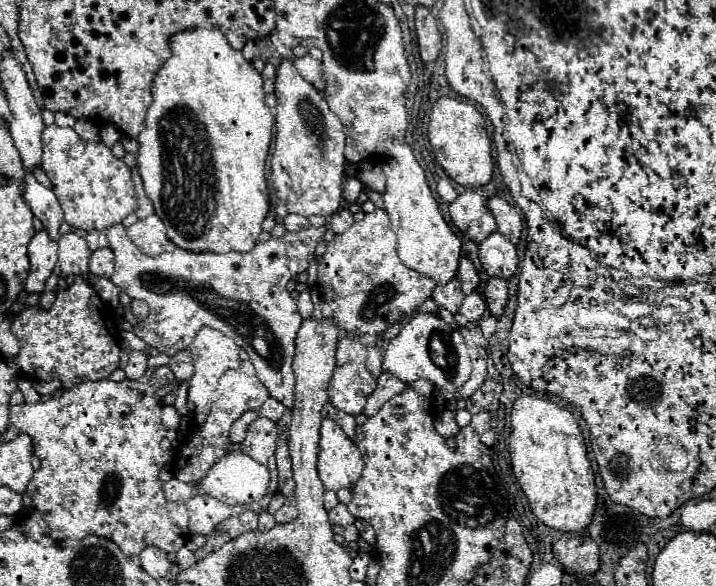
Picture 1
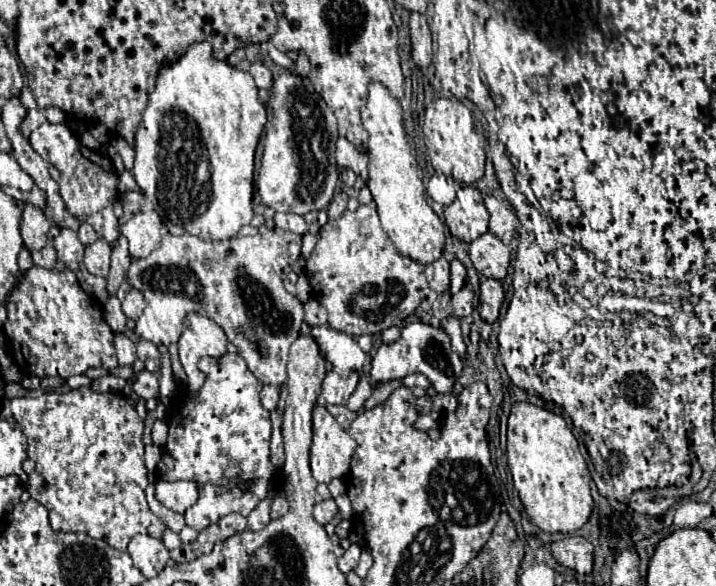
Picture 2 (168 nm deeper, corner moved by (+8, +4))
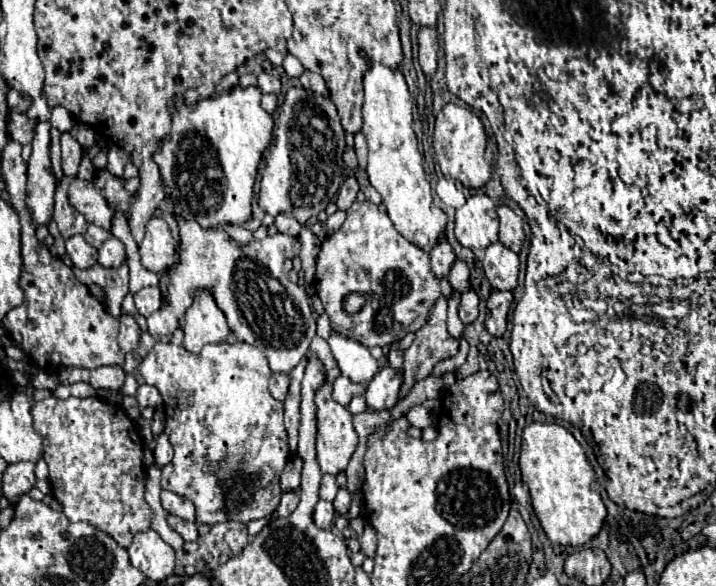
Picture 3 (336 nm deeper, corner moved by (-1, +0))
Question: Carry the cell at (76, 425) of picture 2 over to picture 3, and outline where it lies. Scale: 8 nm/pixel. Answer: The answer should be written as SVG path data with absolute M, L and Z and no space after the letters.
M48 396L36 402L30 410L34 418L34 430L42 436L44 460L50 470L50 484L54 498L62 504L62 512L70 522L88 522L114 538L122 548L128 548L136 534L152 528L152 508L144 500L146 468L144 446L138 434L138 426L128 418L120 404L110 404L98 396L60 400Z

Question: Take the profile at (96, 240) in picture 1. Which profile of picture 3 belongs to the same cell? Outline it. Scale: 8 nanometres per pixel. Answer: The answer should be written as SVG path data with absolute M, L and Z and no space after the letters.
M92 224L88 226L88 230L86 230L86 234L84 234L86 242L92 244L94 248L100 248L108 236L110 236L108 230L104 230L104 228L100 228L100 226L92 226Z

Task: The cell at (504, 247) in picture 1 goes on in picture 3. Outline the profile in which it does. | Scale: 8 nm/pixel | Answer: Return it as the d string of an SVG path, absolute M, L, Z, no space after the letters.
M500 242L490 244L484 250L484 274L492 288L496 290L514 290L518 282L518 254L506 248Z

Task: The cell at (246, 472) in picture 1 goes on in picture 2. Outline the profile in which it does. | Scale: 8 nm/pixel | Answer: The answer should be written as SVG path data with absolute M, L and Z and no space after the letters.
M159 480L155 484L155 498L163 506L167 506L179 514L183 514L187 508L191 508L195 504L197 494L199 494L197 484L189 482L189 480L183 480L183 482Z

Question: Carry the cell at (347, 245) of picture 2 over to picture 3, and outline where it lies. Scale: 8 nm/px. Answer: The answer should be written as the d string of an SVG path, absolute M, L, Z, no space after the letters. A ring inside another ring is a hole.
M354 202L352 208L346 212L346 222L338 232L334 232L330 238L322 242L320 254L316 258L316 292L324 304L326 314L330 316L332 328L338 334L344 334L346 338L358 340L364 346L390 346L402 340L408 332L420 330L432 306L440 298L440 282L432 274L432 268L428 266L428 254L420 248L416 248L412 242L408 242L402 234L396 232L392 220L384 210L380 210L372 202ZM358 292L366 296L366 302L360 312L348 314L344 310L344 300L348 294Z

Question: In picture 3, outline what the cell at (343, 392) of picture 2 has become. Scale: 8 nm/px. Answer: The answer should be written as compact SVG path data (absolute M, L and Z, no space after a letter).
M338 376L338 378L334 380L332 388L334 388L334 390L332 390L334 400L336 400L338 404L342 404L342 406L348 406L354 396L362 396L362 394L366 392L366 384L354 384L354 382L350 382L348 378L344 378L344 376Z

